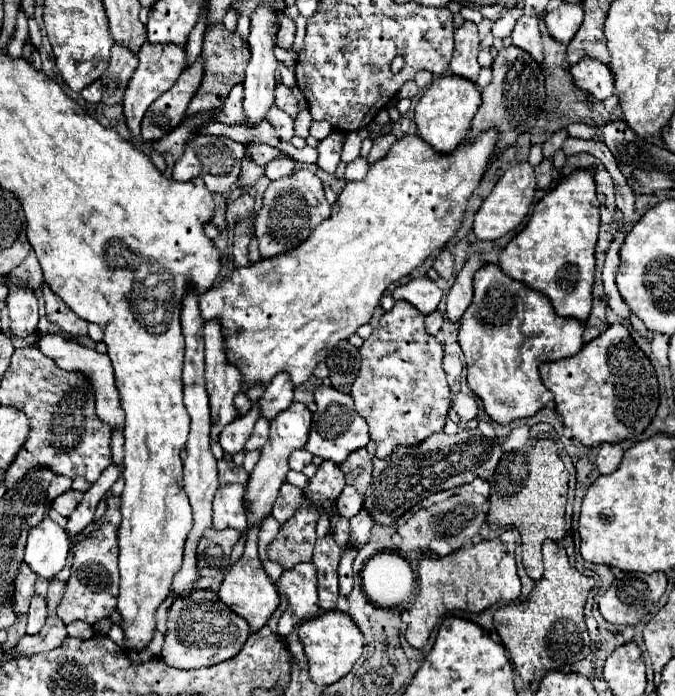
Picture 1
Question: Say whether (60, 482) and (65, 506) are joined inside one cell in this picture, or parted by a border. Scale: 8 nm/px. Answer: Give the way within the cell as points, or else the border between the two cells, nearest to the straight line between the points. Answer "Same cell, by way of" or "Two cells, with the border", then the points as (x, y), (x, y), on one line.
Two cells, with the border (52, 501), (56, 499), (56, 497), (59, 497), (60, 495), (63, 495), (64, 493), (67, 493), (71, 490)

